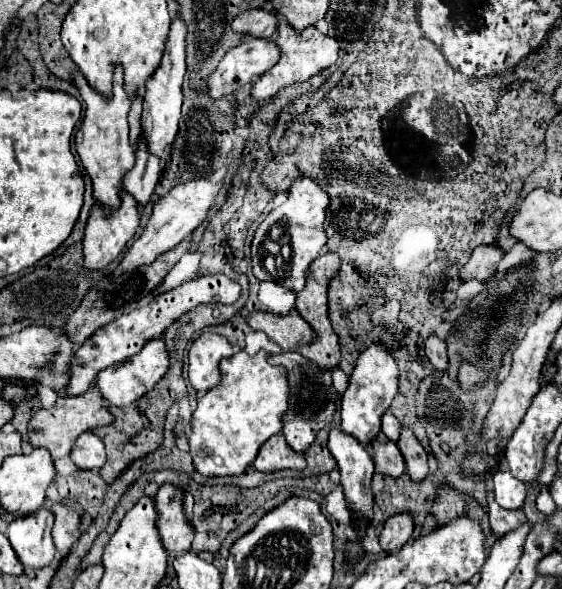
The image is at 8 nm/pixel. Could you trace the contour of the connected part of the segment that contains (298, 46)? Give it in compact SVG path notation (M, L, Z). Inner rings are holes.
M283 16L279 18L279 24L277 24L277 38L275 38L275 44L279 46L281 50L281 58L279 62L269 68L255 84L253 84L253 90L251 90L251 96L257 100L257 102L267 102L271 100L281 88L287 88L295 82L305 82L309 80L313 74L329 68L337 56L339 56L339 44L335 40L331 40L331 36L325 36L321 34L315 26L309 26L305 28L303 32L295 32L287 20L283 20Z

